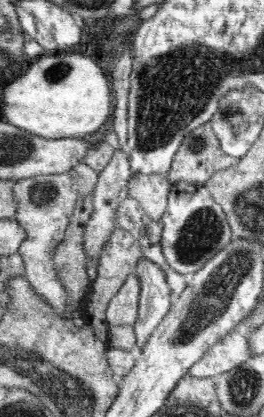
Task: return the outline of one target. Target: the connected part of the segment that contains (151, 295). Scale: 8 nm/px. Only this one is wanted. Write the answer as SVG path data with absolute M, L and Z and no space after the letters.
M143 256L137 261L135 271L141 283L138 302L139 316L133 325L135 339L137 339L134 352L138 354L153 334L153 330L161 325L163 318L172 308L173 295L161 266L151 260L145 260Z

